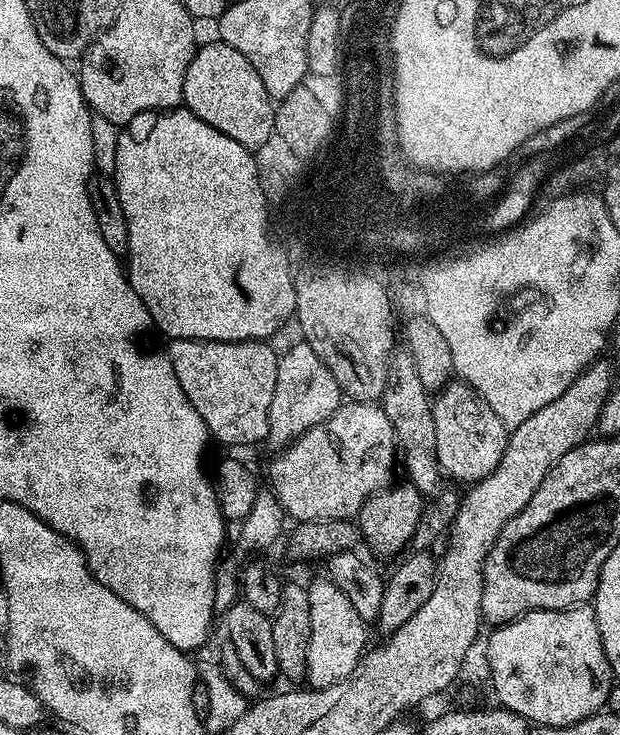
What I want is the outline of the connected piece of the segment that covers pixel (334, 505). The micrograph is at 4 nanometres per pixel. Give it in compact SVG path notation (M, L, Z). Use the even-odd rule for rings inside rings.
M344 402L340 409L326 422L306 430L292 444L283 449L272 460L271 491L275 492L278 502L284 507L293 521L334 518L350 520L359 517L360 507L375 492L389 487L393 483L392 471L398 468L398 449L396 435L386 418L383 407L376 402Z

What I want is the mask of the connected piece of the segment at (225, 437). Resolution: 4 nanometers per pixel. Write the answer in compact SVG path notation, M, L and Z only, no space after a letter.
M172 340L166 351L178 374L178 382L194 410L206 422L209 437L224 444L256 444L267 441L270 426L270 402L274 399L274 382L278 382L278 352L263 340Z

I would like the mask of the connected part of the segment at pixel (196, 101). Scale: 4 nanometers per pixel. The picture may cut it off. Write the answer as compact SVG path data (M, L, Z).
M223 42L216 44L201 43L192 55L190 66L186 70L183 107L195 116L202 118L214 130L234 138L244 148L255 150L263 146L270 138L274 126L274 100L269 96L258 70L234 50L234 46Z

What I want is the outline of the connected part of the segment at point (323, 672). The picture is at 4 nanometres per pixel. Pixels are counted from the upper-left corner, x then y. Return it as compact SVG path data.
M327 578L307 585L310 598L310 642L308 643L307 683L311 687L325 688L344 680L360 665L360 657L366 651L364 628L366 621L350 606L350 598L338 590L338 586Z

